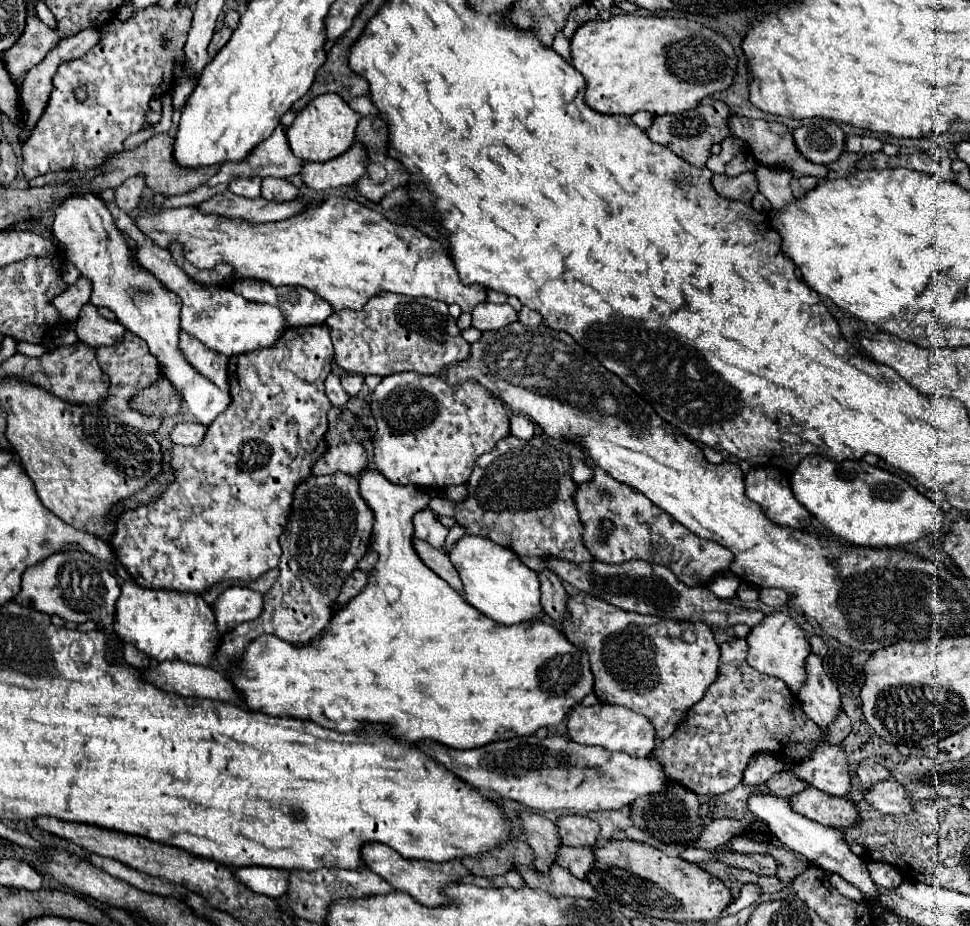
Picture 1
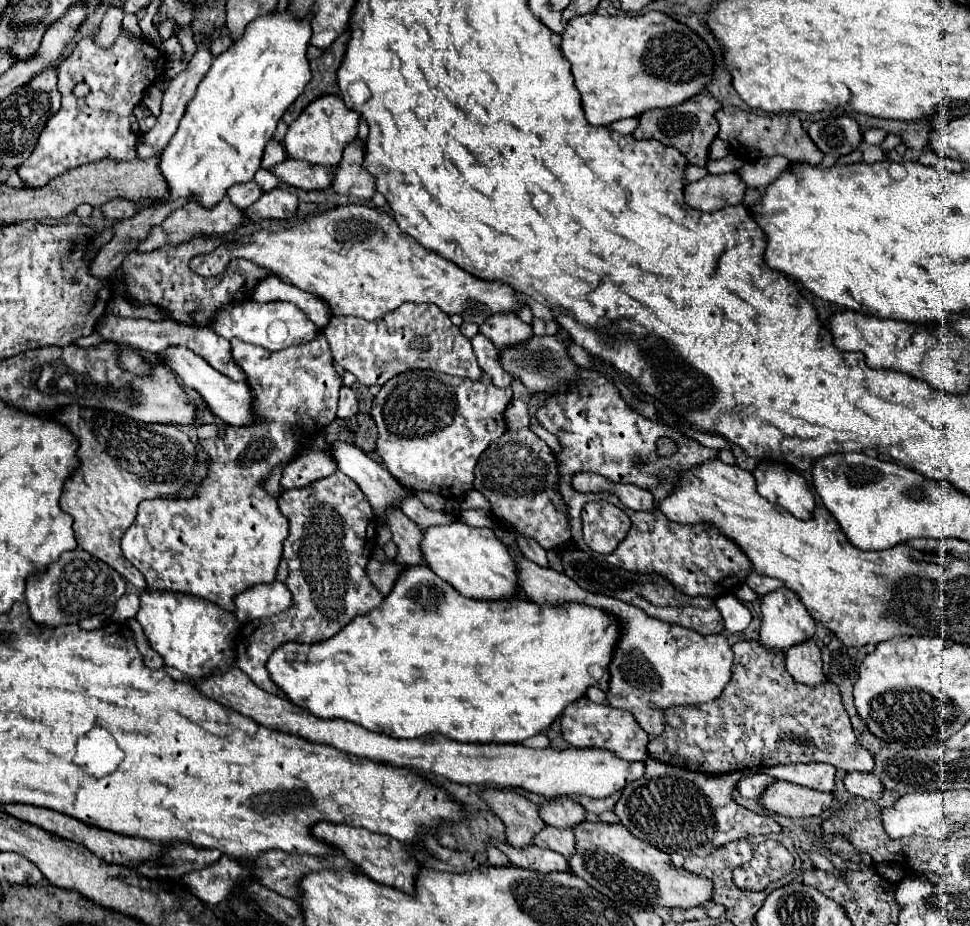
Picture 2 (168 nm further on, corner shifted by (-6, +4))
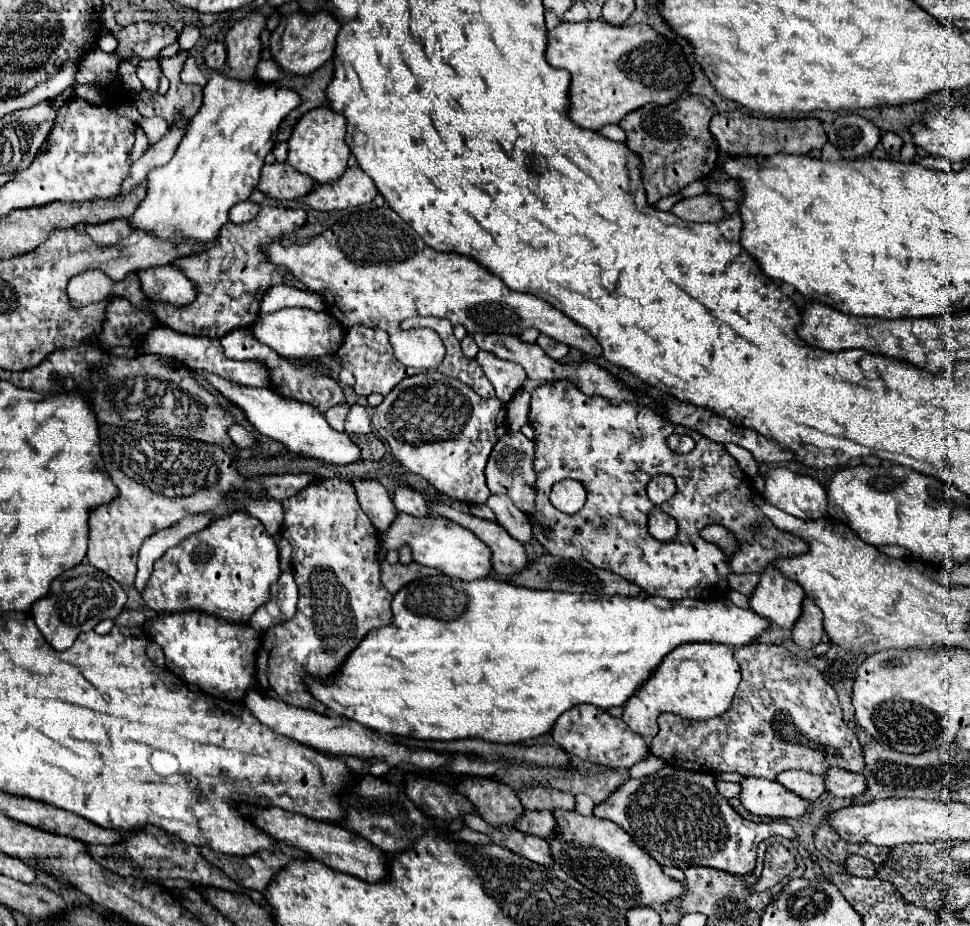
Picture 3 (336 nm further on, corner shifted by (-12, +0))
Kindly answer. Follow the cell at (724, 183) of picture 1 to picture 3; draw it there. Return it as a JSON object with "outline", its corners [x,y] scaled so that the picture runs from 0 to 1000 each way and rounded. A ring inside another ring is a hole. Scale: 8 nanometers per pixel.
{"outline":[[[731,207],[716,214],[704,214],[692,227],[706,240],[739,240],[747,231],[745,214]]]}

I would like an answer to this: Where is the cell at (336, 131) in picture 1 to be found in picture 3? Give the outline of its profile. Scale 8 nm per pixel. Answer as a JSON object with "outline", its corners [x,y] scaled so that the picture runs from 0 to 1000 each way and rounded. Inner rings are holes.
{"outline":[[[331,114],[331,117],[316,121],[304,134],[304,138],[300,143],[296,177],[300,177],[308,186],[321,190],[329,199],[349,194],[358,181],[358,171],[362,166],[360,158],[356,156],[356,145],[358,145],[358,127],[352,121],[345,121],[339,114]]]}

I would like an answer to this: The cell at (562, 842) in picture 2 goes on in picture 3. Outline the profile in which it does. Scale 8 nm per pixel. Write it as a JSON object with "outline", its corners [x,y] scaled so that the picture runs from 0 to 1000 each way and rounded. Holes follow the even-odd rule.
{"outline":[[[543,875],[541,881],[537,886],[533,886],[533,896],[556,903],[560,907],[570,907],[576,903],[574,886],[568,877],[545,877]]]}

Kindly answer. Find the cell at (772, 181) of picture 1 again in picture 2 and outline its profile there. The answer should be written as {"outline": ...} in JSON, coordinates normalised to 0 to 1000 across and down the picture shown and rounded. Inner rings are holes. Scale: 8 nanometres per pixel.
{"outline":[[[795,168],[780,175],[768,175],[760,188],[770,203],[782,205],[793,201],[793,197],[799,194],[799,190],[803,190],[811,181],[811,177],[814,177],[814,174],[809,168]]]}

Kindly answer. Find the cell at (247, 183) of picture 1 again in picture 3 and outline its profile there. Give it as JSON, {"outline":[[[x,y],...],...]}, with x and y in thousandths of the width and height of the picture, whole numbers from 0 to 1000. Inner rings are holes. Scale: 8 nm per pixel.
{"outline":[[[251,216],[248,220],[242,220],[236,229],[236,238],[242,240],[242,242],[251,242],[251,240],[257,240],[265,233],[267,229],[267,220],[259,218],[259,216]]]}

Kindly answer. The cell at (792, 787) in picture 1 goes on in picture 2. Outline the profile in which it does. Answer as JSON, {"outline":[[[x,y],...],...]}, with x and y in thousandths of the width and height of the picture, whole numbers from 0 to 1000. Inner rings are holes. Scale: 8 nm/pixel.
{"outline":[[[776,836],[776,838],[768,838],[760,844],[760,855],[766,862],[782,862],[785,855],[797,844],[795,838],[785,838],[785,836]]]}

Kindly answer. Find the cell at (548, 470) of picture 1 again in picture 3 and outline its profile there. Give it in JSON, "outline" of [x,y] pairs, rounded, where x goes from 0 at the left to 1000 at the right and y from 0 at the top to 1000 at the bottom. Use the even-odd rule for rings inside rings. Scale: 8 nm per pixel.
{"outline":[[[525,467],[512,475],[508,482],[508,488],[504,492],[500,514],[502,514],[502,525],[506,533],[521,533],[529,540],[529,544],[541,553],[543,557],[549,557],[552,551],[552,536],[554,536],[554,510],[549,505],[552,499],[552,477],[545,475],[537,467]]]}

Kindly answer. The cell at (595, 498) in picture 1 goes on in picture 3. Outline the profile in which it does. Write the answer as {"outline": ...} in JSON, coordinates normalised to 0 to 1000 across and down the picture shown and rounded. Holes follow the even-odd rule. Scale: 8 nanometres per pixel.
{"outline":[[[576,410],[570,415],[560,415],[547,425],[547,445],[545,458],[552,462],[552,505],[554,505],[554,540],[549,555],[549,572],[554,585],[558,585],[568,598],[589,605],[607,605],[615,613],[624,613],[642,622],[648,629],[655,629],[671,644],[684,644],[690,648],[719,646],[719,648],[741,648],[752,641],[752,622],[754,620],[774,620],[785,618],[795,605],[803,600],[820,600],[832,596],[832,587],[815,577],[801,575],[795,568],[793,559],[774,544],[772,536],[776,533],[776,518],[762,505],[756,492],[749,490],[745,479],[729,475],[716,464],[704,462],[704,469],[716,475],[716,484],[710,490],[696,490],[688,484],[686,473],[694,467],[700,467],[700,460],[684,456],[669,441],[655,434],[628,436],[626,430],[601,425],[593,413]],[[675,512],[692,512],[698,523],[698,533],[681,544],[681,551],[698,559],[698,579],[690,585],[677,583],[669,577],[667,559],[675,544],[667,538],[665,525]],[[582,516],[593,516],[605,527],[605,544],[593,555],[582,555],[566,542],[566,531],[572,521]],[[729,566],[743,566],[762,585],[762,592],[756,600],[749,600],[739,587],[733,587],[723,581],[723,572]]]}

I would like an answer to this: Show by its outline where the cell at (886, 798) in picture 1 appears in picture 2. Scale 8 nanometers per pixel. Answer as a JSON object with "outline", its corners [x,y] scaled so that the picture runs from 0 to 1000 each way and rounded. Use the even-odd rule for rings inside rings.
{"outline":[[[873,834],[869,847],[875,857],[888,862],[906,862],[910,855],[910,847],[906,847],[906,840],[892,834]]]}

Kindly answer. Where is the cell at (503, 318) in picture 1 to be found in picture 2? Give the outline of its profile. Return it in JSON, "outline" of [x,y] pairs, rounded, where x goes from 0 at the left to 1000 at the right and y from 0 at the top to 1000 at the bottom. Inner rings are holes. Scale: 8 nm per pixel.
{"outline":[[[510,339],[494,352],[494,359],[502,363],[512,376],[525,376],[547,365],[547,352],[537,348],[531,339]]]}

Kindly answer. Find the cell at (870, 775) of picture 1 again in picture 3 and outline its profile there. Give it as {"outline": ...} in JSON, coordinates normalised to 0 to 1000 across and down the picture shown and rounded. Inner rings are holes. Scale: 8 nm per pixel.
{"outline":[[[768,695],[758,702],[758,711],[764,719],[764,739],[758,747],[758,754],[752,767],[739,775],[731,778],[706,778],[698,771],[686,769],[677,775],[679,793],[671,801],[671,814],[681,819],[686,825],[743,836],[743,834],[762,834],[766,838],[785,838],[799,842],[799,838],[813,829],[824,829],[840,836],[851,836],[857,829],[869,829],[875,834],[890,834],[892,821],[890,810],[879,793],[879,788],[869,780],[869,767],[863,756],[863,747],[853,739],[853,734],[836,717],[824,713],[807,698],[799,695]]]}

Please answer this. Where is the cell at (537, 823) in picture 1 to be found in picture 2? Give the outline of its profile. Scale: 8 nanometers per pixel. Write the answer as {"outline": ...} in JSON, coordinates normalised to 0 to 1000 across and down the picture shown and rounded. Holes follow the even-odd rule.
{"outline":[[[500,851],[496,855],[496,862],[519,886],[521,905],[531,916],[549,911],[549,901],[562,892],[556,881],[554,868],[529,853]]]}

